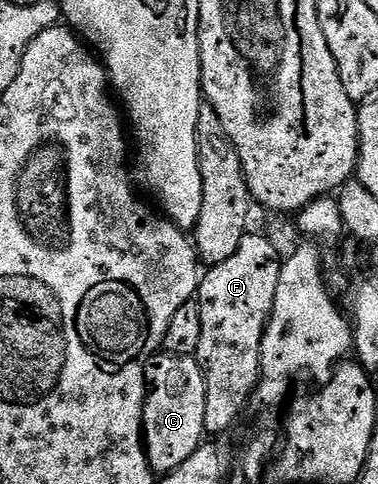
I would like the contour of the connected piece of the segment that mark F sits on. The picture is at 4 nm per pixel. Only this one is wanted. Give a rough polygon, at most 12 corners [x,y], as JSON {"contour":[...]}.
{"contour":[[247,232],[200,275],[205,433],[261,378],[283,254]]}

